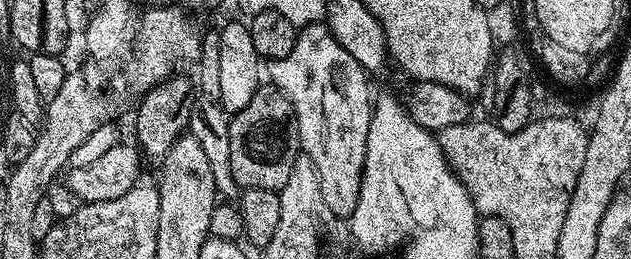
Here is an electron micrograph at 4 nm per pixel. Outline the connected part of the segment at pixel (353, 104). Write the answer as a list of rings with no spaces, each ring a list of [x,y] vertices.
[[[319,22],[303,28],[296,36],[294,54],[271,60],[266,75],[294,109],[300,146],[317,170],[322,201],[339,219],[351,220],[362,189],[366,133],[370,133],[374,106],[374,91],[368,88],[369,72],[338,45],[328,26]]]

